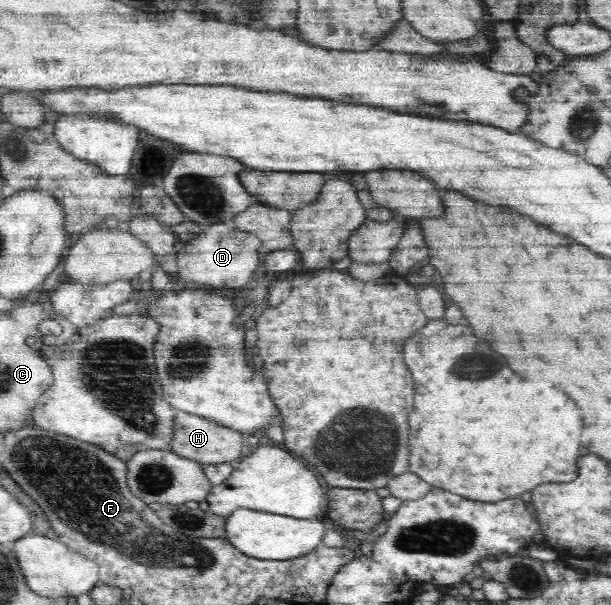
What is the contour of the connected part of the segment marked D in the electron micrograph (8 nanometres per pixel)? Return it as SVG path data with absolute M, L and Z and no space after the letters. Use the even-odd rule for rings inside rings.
M219 221L203 226L189 241L184 249L176 252L177 275L188 283L206 285L214 288L243 287L253 275L259 262L260 239L256 233L237 229L230 221Z

